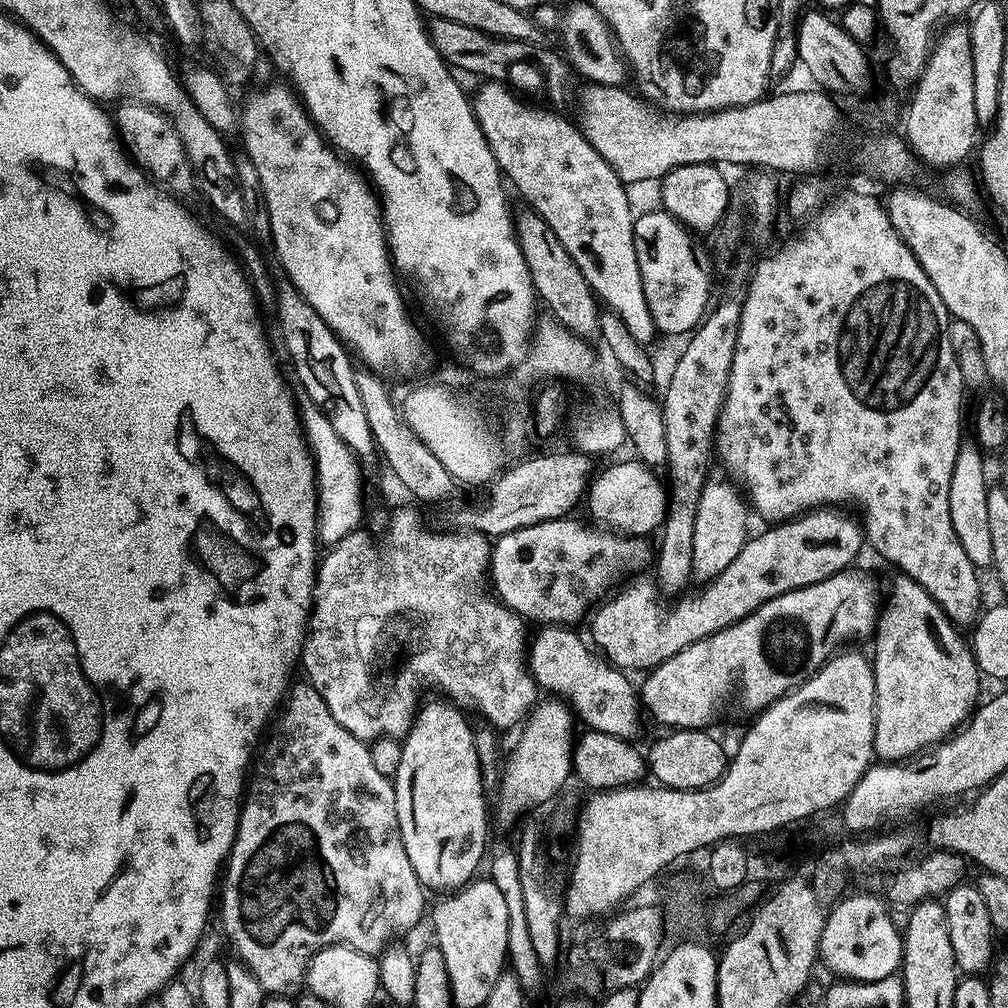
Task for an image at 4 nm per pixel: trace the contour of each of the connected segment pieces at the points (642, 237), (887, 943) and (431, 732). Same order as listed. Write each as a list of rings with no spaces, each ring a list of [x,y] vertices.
[[[665,210],[645,213],[636,216],[634,224],[638,266],[644,283],[646,306],[650,306],[650,318],[654,318],[657,333],[669,332],[672,336],[683,337],[691,333],[701,323],[702,314],[709,311],[712,284],[708,281],[708,272],[702,265],[692,264],[696,256],[692,249],[692,236],[671,213]]]
[[[848,896],[841,904],[833,908],[831,905],[827,913],[820,939],[819,959],[830,971],[841,972],[840,976],[845,981],[884,979],[901,967],[904,952],[901,929],[896,929],[888,913],[889,905],[877,896]]]
[[[436,698],[440,700],[432,700],[421,703],[415,720],[412,722],[412,728],[408,731],[407,736],[403,737],[400,746],[400,761],[398,762],[398,770],[394,777],[396,786],[396,805],[398,806],[398,826],[402,834],[402,846],[406,846],[406,858],[410,858],[410,866],[414,866],[414,874],[418,874],[421,885],[425,889],[440,892],[436,894],[448,894],[453,890],[459,890],[469,883],[477,875],[476,867],[486,856],[486,845],[488,840],[488,816],[490,820],[490,804],[484,801],[486,789],[483,784],[483,778],[480,776],[480,766],[478,758],[478,750],[475,748],[475,738],[473,736],[474,728],[468,725],[468,720],[463,711],[457,708],[455,704],[444,698]]]

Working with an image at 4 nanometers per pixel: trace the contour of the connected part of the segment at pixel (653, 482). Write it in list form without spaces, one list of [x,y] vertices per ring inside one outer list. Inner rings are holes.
[[[631,458],[624,460],[621,464],[612,464],[609,468],[604,468],[593,475],[586,493],[586,505],[588,512],[593,516],[591,519],[597,525],[605,529],[618,532],[626,536],[638,536],[641,538],[651,537],[651,532],[655,533],[663,525],[664,517],[668,514],[669,493],[666,491],[666,484],[663,479],[655,476],[657,474],[651,467],[648,467],[640,460]]]

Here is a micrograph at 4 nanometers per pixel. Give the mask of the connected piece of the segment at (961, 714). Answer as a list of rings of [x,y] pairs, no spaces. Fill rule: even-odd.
[[[896,574],[892,580],[892,589],[888,592],[888,601],[883,601],[878,612],[874,641],[876,649],[870,652],[874,686],[876,687],[876,721],[874,722],[873,753],[881,761],[899,762],[915,756],[947,740],[972,715],[977,707],[976,695],[980,692],[982,673],[976,667],[972,649],[959,636],[957,625],[949,620],[938,602],[926,594],[918,582],[908,576]]]

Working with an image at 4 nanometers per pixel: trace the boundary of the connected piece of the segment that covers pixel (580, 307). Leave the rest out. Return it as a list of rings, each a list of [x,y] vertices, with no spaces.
[[[531,210],[515,219],[516,236],[530,270],[532,285],[536,288],[539,301],[554,314],[553,319],[581,339],[592,340],[599,335],[600,306],[592,288],[570,258],[568,251],[557,240],[557,236],[545,220]]]

